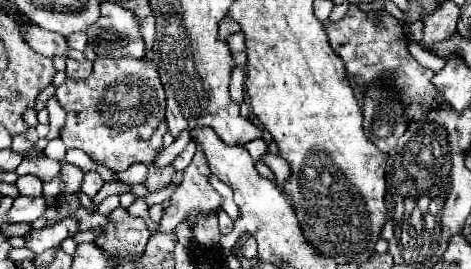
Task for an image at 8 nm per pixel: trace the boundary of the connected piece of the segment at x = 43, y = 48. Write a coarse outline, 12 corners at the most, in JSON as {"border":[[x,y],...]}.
{"border":[[27,23],[27,45],[45,57],[67,55],[67,39]]}

